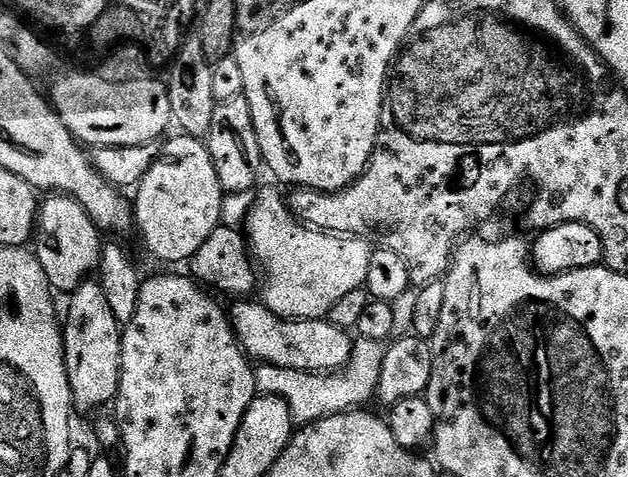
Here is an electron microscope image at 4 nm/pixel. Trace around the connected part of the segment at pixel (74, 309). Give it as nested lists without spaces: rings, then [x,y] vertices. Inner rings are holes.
[[[88,277],[74,291],[69,292],[70,304],[64,311],[62,348],[66,358],[66,372],[70,382],[73,406],[82,411],[113,404],[118,395],[122,376],[122,332],[111,306],[104,297],[99,280]]]

